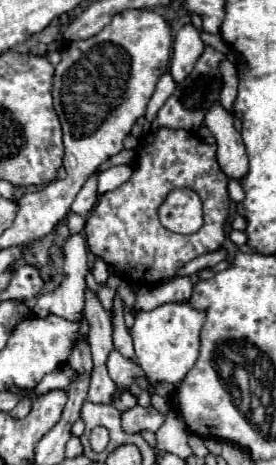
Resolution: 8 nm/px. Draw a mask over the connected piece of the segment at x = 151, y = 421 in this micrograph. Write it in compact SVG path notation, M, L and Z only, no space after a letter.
M140 407L122 411L122 431L140 433L140 431L158 431L164 423L164 415L154 407Z

